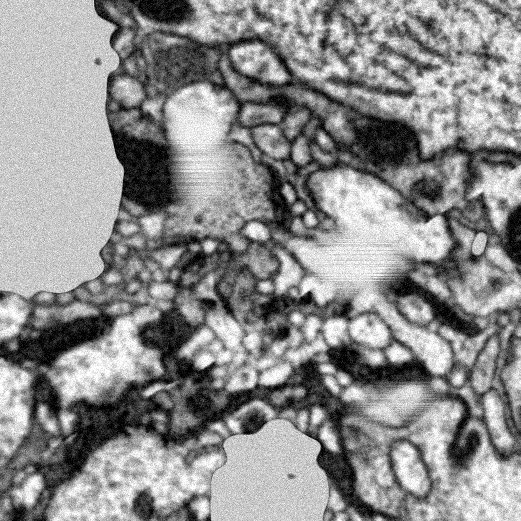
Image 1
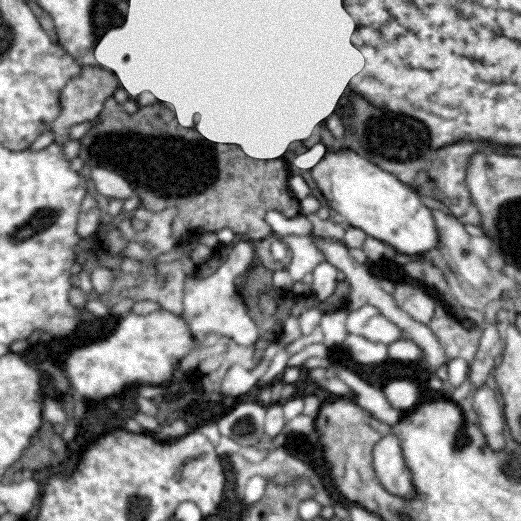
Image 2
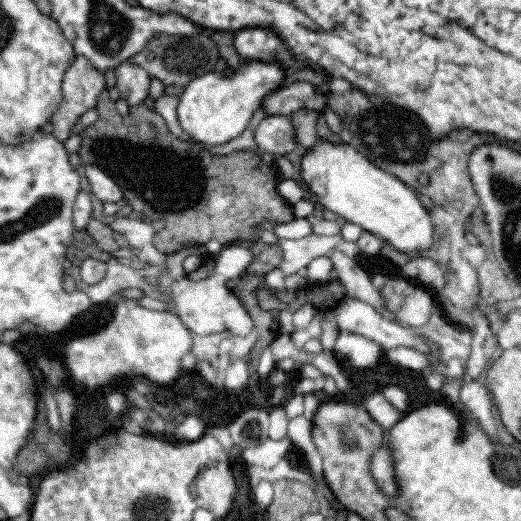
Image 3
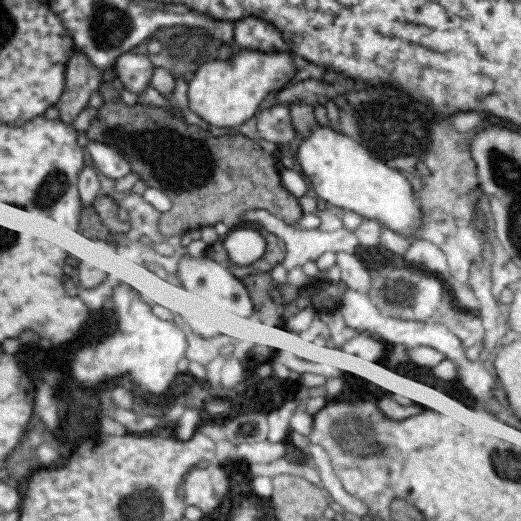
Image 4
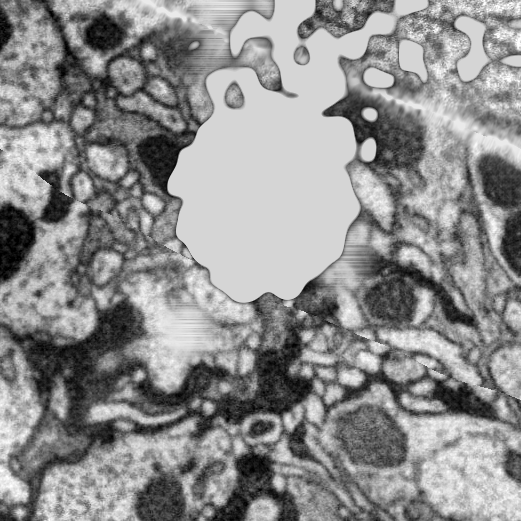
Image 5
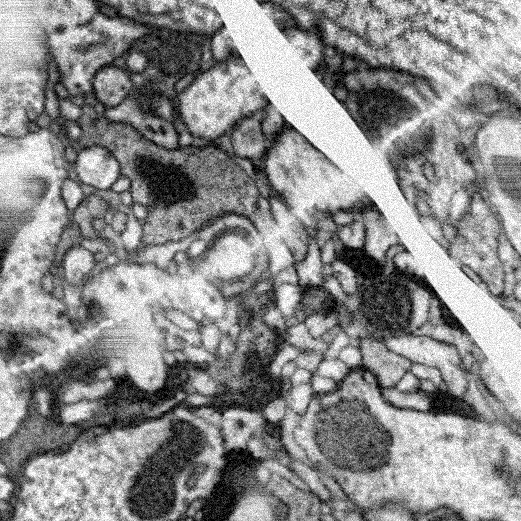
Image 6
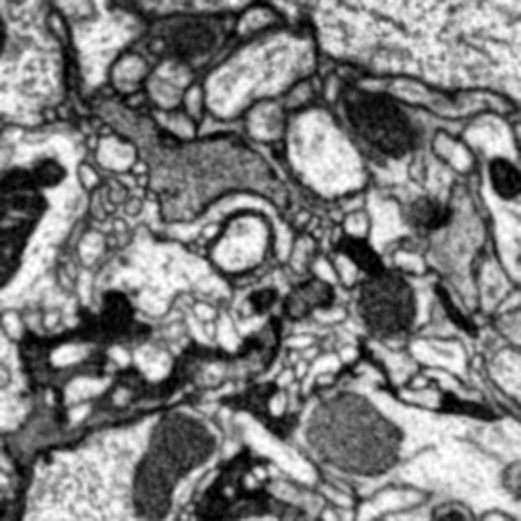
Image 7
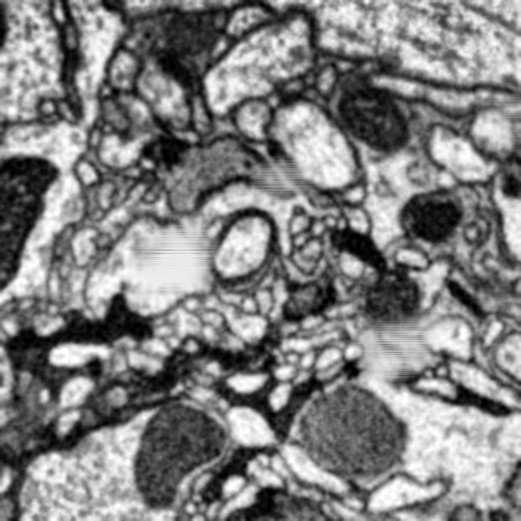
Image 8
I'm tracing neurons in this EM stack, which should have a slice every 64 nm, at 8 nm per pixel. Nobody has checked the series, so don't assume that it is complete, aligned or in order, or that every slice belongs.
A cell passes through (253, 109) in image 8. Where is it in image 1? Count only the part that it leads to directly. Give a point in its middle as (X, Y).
(272, 141)

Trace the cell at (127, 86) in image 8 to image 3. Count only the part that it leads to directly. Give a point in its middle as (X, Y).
(133, 82)

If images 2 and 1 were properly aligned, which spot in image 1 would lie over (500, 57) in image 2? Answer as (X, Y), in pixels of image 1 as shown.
(485, 45)

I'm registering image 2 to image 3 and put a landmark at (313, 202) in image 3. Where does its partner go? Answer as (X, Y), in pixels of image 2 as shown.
(318, 201)

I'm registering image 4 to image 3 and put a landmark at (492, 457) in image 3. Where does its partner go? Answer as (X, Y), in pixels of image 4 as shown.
(495, 456)

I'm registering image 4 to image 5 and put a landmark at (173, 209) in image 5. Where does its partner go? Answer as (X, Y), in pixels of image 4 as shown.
(179, 203)

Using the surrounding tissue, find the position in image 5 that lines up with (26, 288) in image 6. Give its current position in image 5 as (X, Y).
(50, 286)

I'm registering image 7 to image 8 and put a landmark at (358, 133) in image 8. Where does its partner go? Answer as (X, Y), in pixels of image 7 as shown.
(360, 132)

